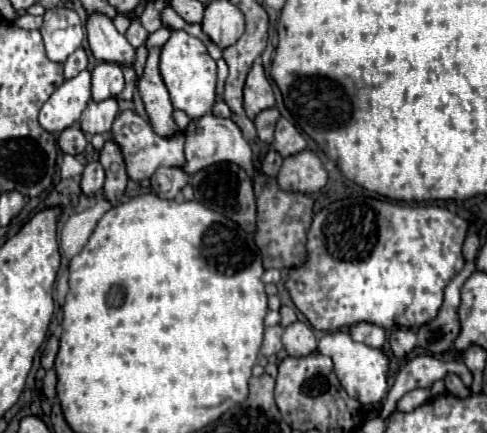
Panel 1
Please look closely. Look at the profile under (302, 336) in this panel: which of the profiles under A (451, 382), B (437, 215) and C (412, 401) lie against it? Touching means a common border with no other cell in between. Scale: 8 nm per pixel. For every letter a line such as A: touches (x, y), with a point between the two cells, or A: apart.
A: apart
B: touches (312, 327)
C: apart

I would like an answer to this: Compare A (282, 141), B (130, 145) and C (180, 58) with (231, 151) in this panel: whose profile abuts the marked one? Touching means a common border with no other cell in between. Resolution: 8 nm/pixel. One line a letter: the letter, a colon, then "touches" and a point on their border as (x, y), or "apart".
A: apart
B: touches (184, 149)
C: touches (201, 116)

